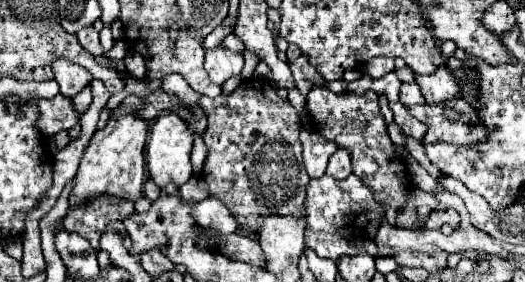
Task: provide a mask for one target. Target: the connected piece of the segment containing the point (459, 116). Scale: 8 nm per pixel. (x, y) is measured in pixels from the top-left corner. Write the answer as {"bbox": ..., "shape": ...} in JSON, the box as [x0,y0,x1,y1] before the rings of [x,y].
{"bbox":[406,97,486,145],"shape":[[[462,97],[448,99],[446,103],[424,103],[406,109],[428,127],[422,139],[424,143],[444,141],[454,145],[472,145],[486,139],[486,129],[474,121],[474,109]]]}

